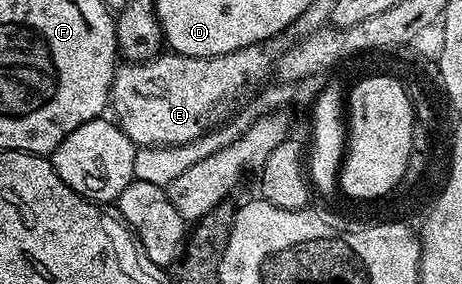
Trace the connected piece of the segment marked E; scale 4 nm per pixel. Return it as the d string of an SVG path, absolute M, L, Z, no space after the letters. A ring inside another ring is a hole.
M282 36L270 37L262 45L241 47L232 53L216 57L190 57L163 51L159 56L149 58L148 61L120 64L115 70L115 78L111 84L110 112L115 112L114 120L123 128L125 135L129 135L129 139L136 147L188 145L190 141L204 136L220 119L226 118L229 113L227 108L246 89L254 90L268 80L267 76L272 76L276 68L276 58L285 50L283 40Z

